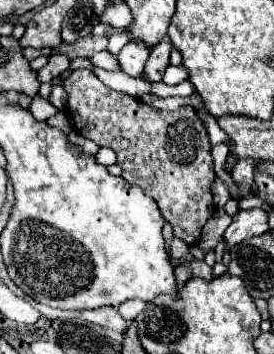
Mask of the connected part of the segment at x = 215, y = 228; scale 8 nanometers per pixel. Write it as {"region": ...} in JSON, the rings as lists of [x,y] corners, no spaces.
{"region":[[[223,208],[216,209],[215,213],[210,220],[205,224],[202,229],[200,242],[198,242],[198,246],[204,250],[204,252],[208,252],[208,250],[214,250],[216,248],[216,244],[223,239],[223,234],[226,228],[231,224],[232,217],[226,213]]]}

